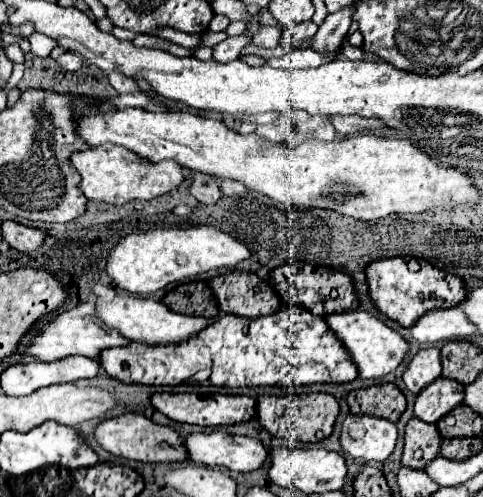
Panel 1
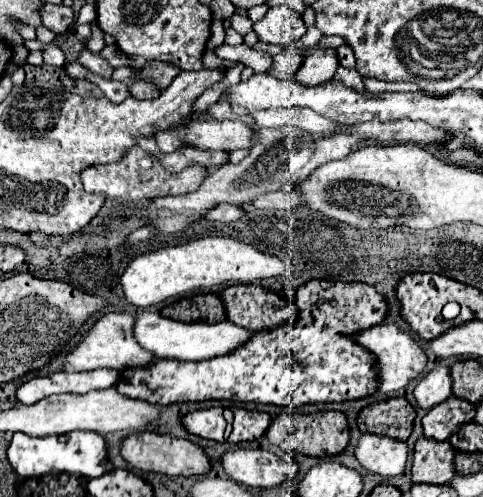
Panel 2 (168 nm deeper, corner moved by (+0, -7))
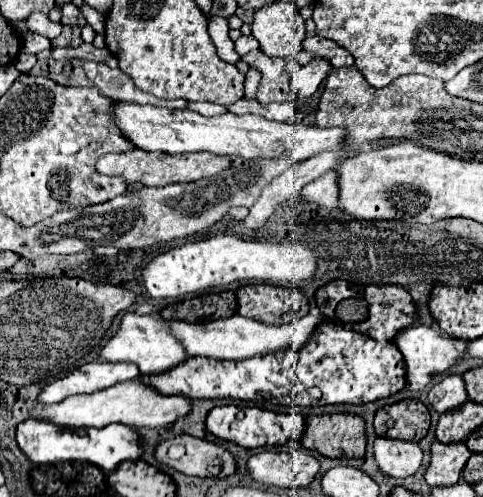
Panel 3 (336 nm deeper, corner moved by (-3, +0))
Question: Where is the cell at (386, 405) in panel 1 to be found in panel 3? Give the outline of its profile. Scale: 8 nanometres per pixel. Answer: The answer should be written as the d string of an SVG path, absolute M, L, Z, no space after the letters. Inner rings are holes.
M399 401L395 405L387 405L375 415L375 431L379 437L403 439L403 441L421 441L431 427L429 409L421 401ZM395 419L397 425L387 429L385 423Z

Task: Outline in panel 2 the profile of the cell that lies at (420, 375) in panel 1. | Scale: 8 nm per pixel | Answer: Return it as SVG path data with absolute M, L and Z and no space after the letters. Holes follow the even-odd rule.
M440 362L432 372L420 378L420 382L414 388L414 398L420 408L430 410L432 406L440 404L442 400L452 396L452 380L450 370Z

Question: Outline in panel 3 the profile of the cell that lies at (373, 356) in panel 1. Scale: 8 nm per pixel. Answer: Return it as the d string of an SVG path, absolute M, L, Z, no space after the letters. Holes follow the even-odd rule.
M425 325L407 327L395 337L395 343L397 343L399 351L405 357L409 391L421 391L423 387L429 385L433 375L445 373L449 367L457 365L459 361L463 361L467 357L467 341L459 341L459 339L453 339L453 337L447 337L437 327L425 327Z

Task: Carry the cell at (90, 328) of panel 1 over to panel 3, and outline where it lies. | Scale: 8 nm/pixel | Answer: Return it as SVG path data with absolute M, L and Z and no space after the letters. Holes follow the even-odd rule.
M127 313L115 337L101 349L101 359L113 363L129 361L139 367L141 375L159 375L181 365L185 359L189 359L189 353L183 349L183 345L179 345L179 341L175 341L169 325L163 323L159 317Z

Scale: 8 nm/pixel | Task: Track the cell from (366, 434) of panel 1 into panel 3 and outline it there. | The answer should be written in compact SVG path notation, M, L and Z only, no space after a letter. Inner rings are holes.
M379 437L373 445L375 459L379 469L397 479L405 479L417 473L423 461L423 451L417 443L405 443L399 439L383 439Z

